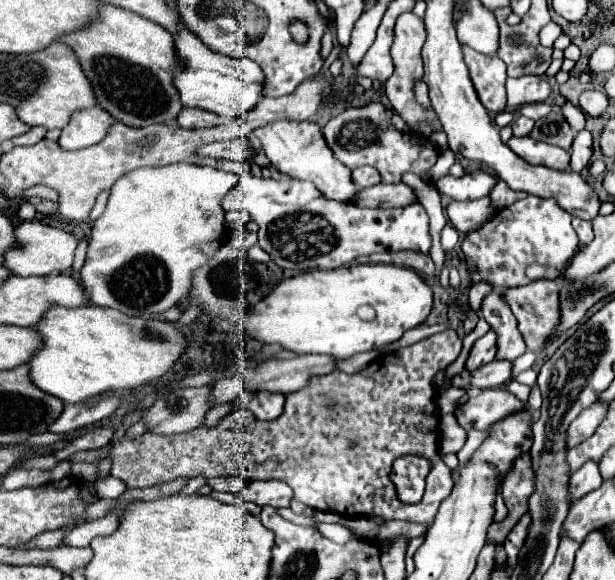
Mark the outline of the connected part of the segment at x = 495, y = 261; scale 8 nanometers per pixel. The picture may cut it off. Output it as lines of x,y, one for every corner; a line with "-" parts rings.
528,195
526,199
496,211
480,231
472,231
462,239
460,247
466,257
470,283
476,285
484,281
498,291
506,291
538,279
558,281
578,247
578,235
572,229
570,219
572,217
558,207
554,199
536,195

